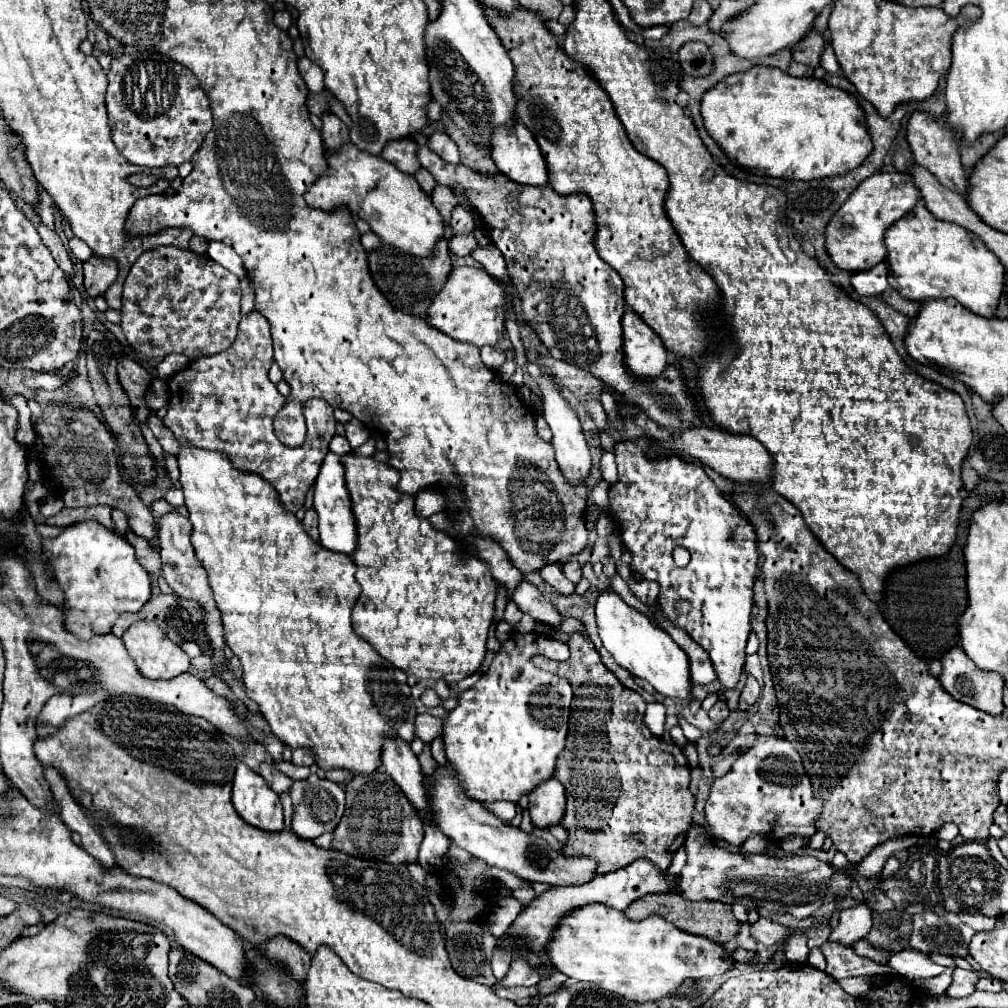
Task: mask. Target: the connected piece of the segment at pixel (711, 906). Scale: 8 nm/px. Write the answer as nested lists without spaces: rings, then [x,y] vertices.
[[[671,891],[671,893],[655,893],[655,895],[645,895],[643,899],[637,899],[635,903],[631,903],[627,909],[625,909],[625,915],[629,919],[645,919],[649,917],[651,913],[657,913],[661,915],[665,921],[673,923],[677,929],[681,931],[687,931],[687,933],[699,933],[703,937],[709,937],[709,939],[715,939],[719,943],[727,943],[729,939],[733,939],[739,931],[739,921],[733,917],[731,913],[731,905],[727,903],[719,903],[719,901],[689,901],[685,899],[681,893],[677,891]]]

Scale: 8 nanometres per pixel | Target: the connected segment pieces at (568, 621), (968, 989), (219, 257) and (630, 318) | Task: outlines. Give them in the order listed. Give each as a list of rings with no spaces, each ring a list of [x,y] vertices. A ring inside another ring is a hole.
[[[562,616],[562,624],[560,627],[560,632],[564,632],[568,635],[571,635],[575,632],[583,633],[583,635],[587,635],[585,631],[584,625],[576,620],[575,618],[568,618],[565,616]]]
[[[955,967],[955,971],[953,971],[953,983],[949,985],[947,995],[949,997],[967,997],[967,995],[971,995],[975,991],[975,987],[973,987],[975,981],[977,981],[977,973]]]
[[[211,241],[207,253],[209,253],[209,257],[211,257],[215,263],[223,265],[223,267],[229,269],[233,275],[237,275],[237,277],[243,277],[243,275],[245,275],[243,261],[239,259],[239,255],[235,255],[233,247],[229,247],[229,245],[221,243],[221,241]]]
[[[631,309],[623,315],[623,351],[629,371],[639,377],[655,377],[667,365],[667,351],[659,335]]]

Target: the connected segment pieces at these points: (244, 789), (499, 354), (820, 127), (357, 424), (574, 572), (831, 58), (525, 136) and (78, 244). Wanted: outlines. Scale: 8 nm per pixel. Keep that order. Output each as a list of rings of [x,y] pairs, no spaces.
[[[245,763],[237,765],[233,779],[235,811],[253,827],[263,831],[283,831],[283,809],[279,795],[267,787],[265,779]]]
[[[490,346],[482,347],[480,355],[483,364],[492,370],[497,370],[506,360],[506,356],[501,350]]]
[[[755,65],[745,73],[729,75],[723,79],[723,83],[717,83],[707,95],[703,95],[701,115],[707,133],[717,141],[731,161],[765,177],[799,181],[843,175],[843,171],[859,167],[873,147],[865,113],[851,93],[831,87],[815,77],[793,77],[777,67]]]
[[[351,419],[349,423],[345,423],[345,437],[347,437],[347,441],[351,443],[351,449],[357,449],[357,447],[361,447],[367,439],[369,439],[369,429],[365,427],[365,423],[361,423],[359,419]]]
[[[567,561],[567,563],[561,565],[561,569],[563,569],[563,573],[565,573],[565,577],[567,577],[569,581],[577,583],[577,581],[581,579],[581,565],[579,565],[577,561]]]
[[[827,43],[825,51],[823,51],[823,55],[821,55],[821,67],[823,67],[827,73],[831,73],[831,75],[843,75],[841,65],[839,65],[839,61],[837,61],[833,49],[829,47],[829,43]]]
[[[517,123],[513,131],[499,131],[491,143],[491,159],[497,169],[521,185],[549,185],[549,169],[533,133]]]
[[[73,237],[73,239],[69,241],[69,251],[71,251],[73,257],[79,259],[79,261],[87,261],[87,259],[93,255],[93,251],[89,249],[89,245],[87,245],[85,241],[81,241],[79,237]]]

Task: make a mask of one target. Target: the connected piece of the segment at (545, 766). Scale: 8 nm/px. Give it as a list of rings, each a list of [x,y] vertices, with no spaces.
[[[505,641],[501,643],[501,651],[497,655],[493,655],[489,669],[483,673],[483,677],[479,679],[477,685],[473,685],[467,691],[457,693],[457,707],[447,713],[447,719],[445,719],[443,705],[427,709],[423,703],[419,703],[419,693],[425,687],[435,689],[437,695],[441,697],[441,701],[445,701],[449,695],[453,695],[453,689],[447,685],[445,679],[435,679],[435,681],[425,679],[425,681],[419,681],[411,687],[411,699],[413,699],[415,709],[419,713],[429,713],[433,717],[443,719],[441,737],[445,743],[447,759],[457,769],[459,779],[463,779],[467,795],[481,799],[481,801],[487,801],[487,803],[501,801],[501,799],[517,803],[517,799],[523,793],[533,791],[541,781],[553,777],[555,759],[565,747],[573,691],[571,691],[571,685],[567,681],[559,679],[557,675],[551,675],[547,671],[533,667],[529,659],[517,657],[513,641],[509,641],[507,645],[505,645]]]

